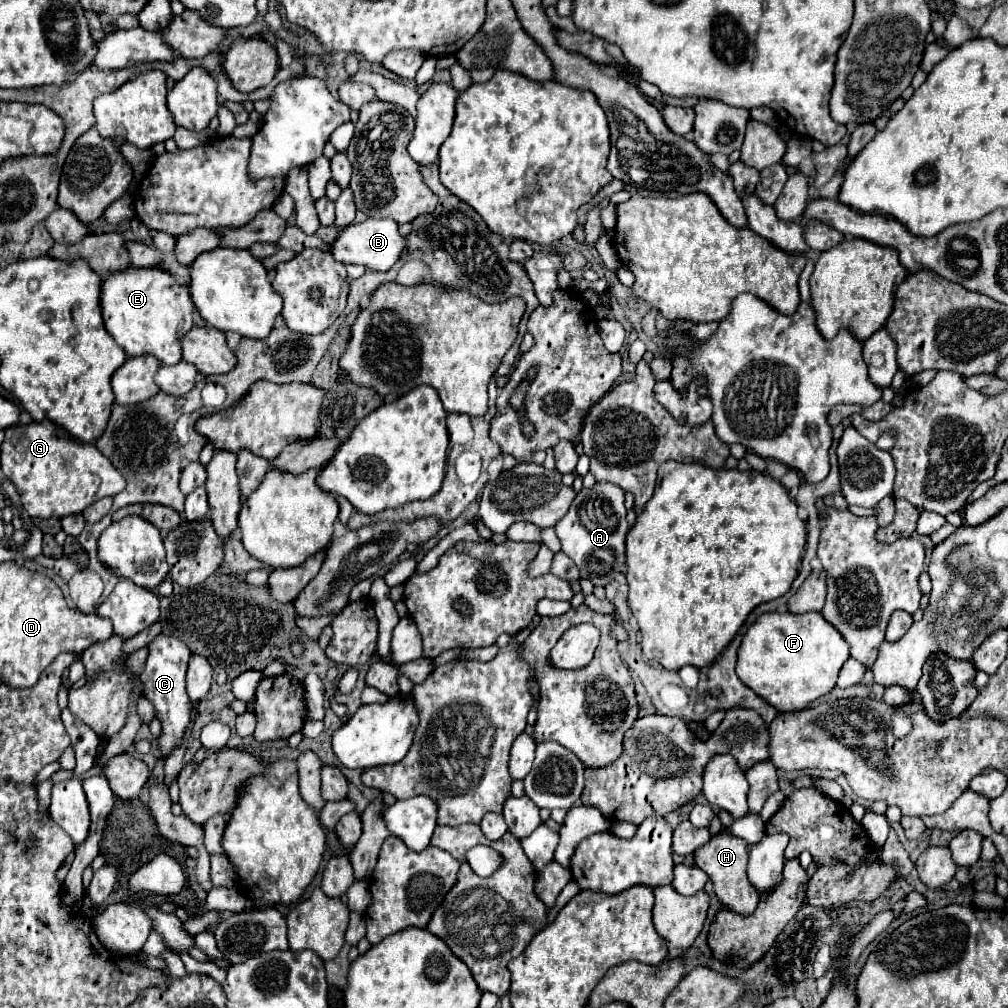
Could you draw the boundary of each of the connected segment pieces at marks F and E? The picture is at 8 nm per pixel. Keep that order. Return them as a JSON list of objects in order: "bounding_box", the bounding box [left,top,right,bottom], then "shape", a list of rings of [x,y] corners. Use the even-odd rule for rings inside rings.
[{"bounding_box":[737,613,849,713],"shape":[[[765,613],[749,627],[741,641],[737,677],[779,713],[789,713],[801,711],[831,693],[847,659],[849,645],[821,613]]]},{"bounding_box":[103,269,193,365],"shape":[[[125,269],[103,281],[103,321],[109,335],[125,349],[127,357],[153,355],[163,365],[175,365],[181,357],[181,339],[193,327],[193,303],[189,289],[161,269]]]}]

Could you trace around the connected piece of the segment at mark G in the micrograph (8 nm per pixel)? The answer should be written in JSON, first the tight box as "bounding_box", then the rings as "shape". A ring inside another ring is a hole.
{"bounding_box":[1,419,125,519],"shape":[[[49,419],[25,425],[19,423],[5,429],[1,469],[19,489],[27,513],[41,519],[63,519],[65,515],[83,513],[91,503],[107,495],[113,497],[125,489],[125,477],[93,443],[73,439],[63,427],[57,427]]]}

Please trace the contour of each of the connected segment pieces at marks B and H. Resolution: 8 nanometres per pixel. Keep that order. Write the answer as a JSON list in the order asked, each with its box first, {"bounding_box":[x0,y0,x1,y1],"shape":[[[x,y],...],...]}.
[{"bounding_box":[333,219,407,271],"shape":[[[367,219],[341,229],[341,235],[333,243],[333,257],[341,263],[359,263],[367,269],[389,271],[399,257],[407,251],[407,239],[399,233],[399,225],[393,219]]]},{"bounding_box":[695,833,759,915],"shape":[[[719,833],[713,835],[711,841],[703,847],[699,847],[695,853],[695,865],[699,869],[703,869],[709,879],[713,881],[713,891],[717,895],[717,899],[721,901],[721,905],[733,913],[741,913],[741,915],[751,915],[759,903],[759,893],[755,887],[751,887],[749,879],[747,879],[747,843],[741,837],[733,837],[729,833]]]}]

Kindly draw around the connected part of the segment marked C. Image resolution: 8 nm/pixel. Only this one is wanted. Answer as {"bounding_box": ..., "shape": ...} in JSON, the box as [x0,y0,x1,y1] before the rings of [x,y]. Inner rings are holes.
{"bounding_box":[139,633,193,759],"shape":[[[160,633],[150,642],[147,663],[145,663],[143,673],[139,675],[143,681],[143,697],[151,701],[155,709],[155,717],[161,721],[161,735],[157,739],[161,759],[169,757],[173,749],[181,747],[185,731],[191,723],[193,703],[185,691],[185,671],[187,671],[189,657],[191,657],[191,651],[187,649],[187,645],[173,635]]]}

